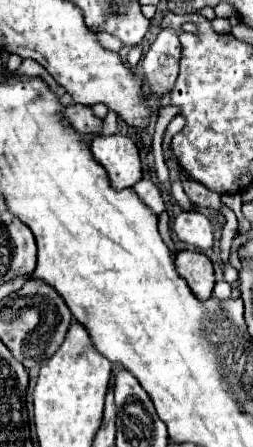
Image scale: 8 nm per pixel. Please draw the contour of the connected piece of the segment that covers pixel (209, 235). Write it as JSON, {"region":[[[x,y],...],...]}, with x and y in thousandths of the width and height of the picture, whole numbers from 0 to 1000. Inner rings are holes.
{"region":[[[791,474],[704,479],[688,492],[688,519],[719,541],[783,559],[822,559],[846,550],[846,506]]]}

